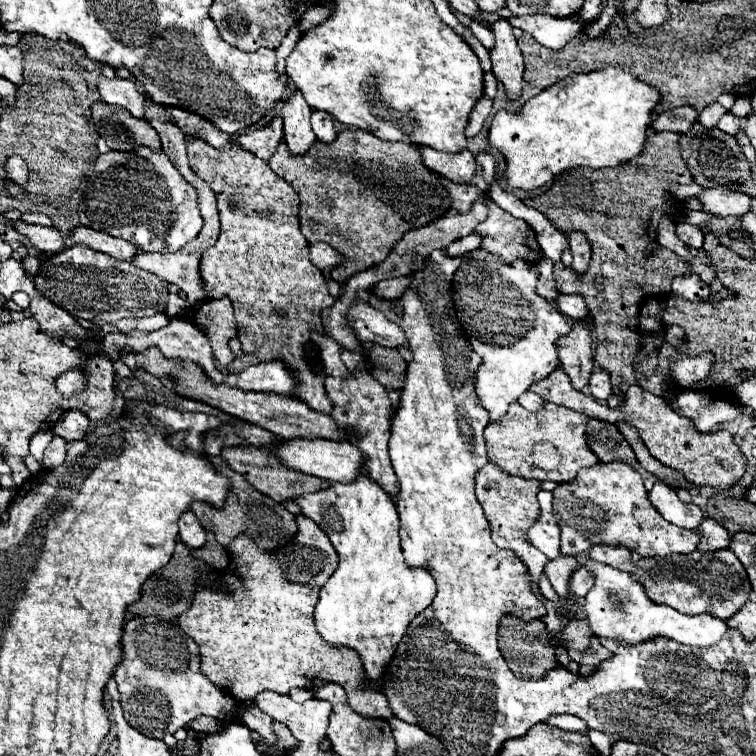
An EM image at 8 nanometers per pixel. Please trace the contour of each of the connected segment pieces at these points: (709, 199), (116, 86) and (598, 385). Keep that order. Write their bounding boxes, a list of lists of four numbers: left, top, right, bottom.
[[696,188,752,216],[100,78,146,118],[588,370,612,402]]

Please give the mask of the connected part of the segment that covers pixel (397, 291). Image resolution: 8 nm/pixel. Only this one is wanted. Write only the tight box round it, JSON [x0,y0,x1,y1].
[374,274,414,300]

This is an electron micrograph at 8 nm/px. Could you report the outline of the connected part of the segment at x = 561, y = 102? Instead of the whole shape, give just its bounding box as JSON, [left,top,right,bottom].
[490,68,660,190]

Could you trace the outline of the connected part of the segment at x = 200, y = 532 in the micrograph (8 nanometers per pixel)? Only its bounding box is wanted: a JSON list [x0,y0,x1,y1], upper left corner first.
[180,512,206,548]

